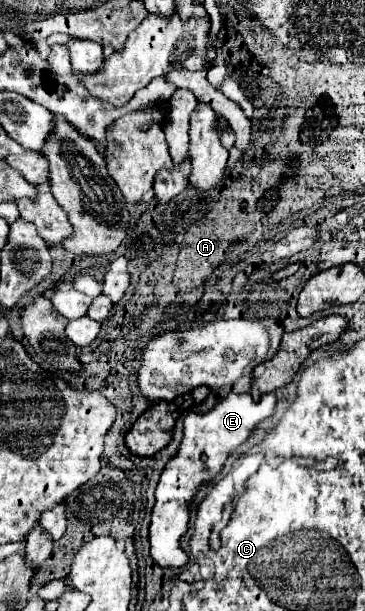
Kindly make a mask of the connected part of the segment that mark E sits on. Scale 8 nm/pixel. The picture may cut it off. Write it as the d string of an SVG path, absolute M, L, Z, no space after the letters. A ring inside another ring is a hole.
M229 394L225 400L221 400L211 412L207 414L187 414L185 418L185 436L179 448L179 454L175 458L169 460L165 472L161 474L159 486L157 486L157 502L153 508L153 516L151 516L151 526L149 526L149 542L151 542L151 556L153 560L161 566L161 568L183 568L189 564L189 556L185 554L185 550L181 548L181 536L187 532L189 528L189 504L195 498L197 490L203 484L209 484L221 470L225 460L255 432L255 428L269 416L273 416L275 412L275 404L277 398L273 394L263 394L259 400L253 400L251 394Z

